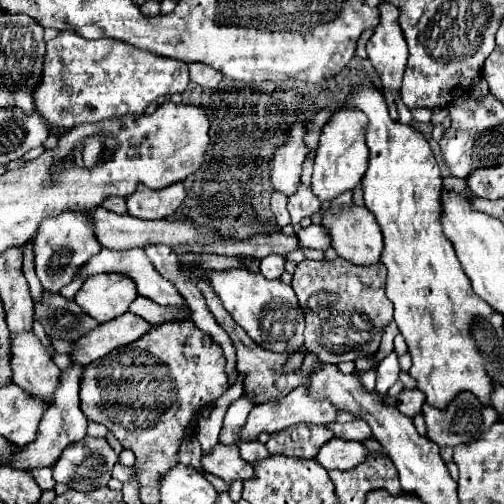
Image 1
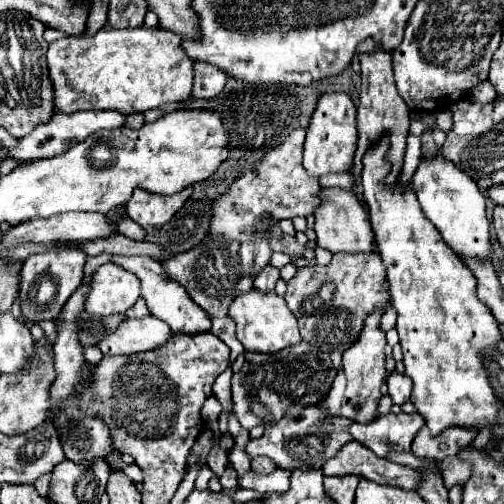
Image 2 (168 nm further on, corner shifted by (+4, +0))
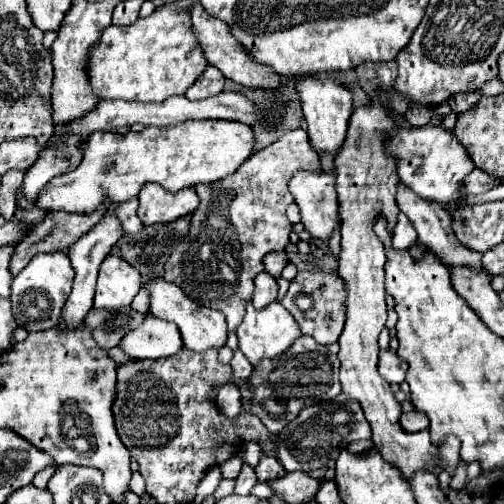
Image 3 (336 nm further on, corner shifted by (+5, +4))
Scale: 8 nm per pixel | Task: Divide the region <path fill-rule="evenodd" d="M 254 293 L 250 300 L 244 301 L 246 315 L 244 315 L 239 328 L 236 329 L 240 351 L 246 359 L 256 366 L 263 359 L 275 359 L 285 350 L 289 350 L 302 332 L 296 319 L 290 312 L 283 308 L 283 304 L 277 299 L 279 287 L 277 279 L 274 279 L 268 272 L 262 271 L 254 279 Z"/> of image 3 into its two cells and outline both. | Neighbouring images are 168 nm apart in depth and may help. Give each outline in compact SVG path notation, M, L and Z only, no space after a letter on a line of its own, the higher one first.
M260 272L254 279L254 285L254 293L251 300L255 308L265 308L268 304L277 300L279 291L277 279L274 279L268 272Z
M251 299L244 301L244 304L246 315L236 329L236 336L238 336L240 351L253 366L261 363L263 359L275 359L275 356L289 350L292 343L302 335L296 319L286 308L283 308L283 304L278 299L261 309L255 308Z

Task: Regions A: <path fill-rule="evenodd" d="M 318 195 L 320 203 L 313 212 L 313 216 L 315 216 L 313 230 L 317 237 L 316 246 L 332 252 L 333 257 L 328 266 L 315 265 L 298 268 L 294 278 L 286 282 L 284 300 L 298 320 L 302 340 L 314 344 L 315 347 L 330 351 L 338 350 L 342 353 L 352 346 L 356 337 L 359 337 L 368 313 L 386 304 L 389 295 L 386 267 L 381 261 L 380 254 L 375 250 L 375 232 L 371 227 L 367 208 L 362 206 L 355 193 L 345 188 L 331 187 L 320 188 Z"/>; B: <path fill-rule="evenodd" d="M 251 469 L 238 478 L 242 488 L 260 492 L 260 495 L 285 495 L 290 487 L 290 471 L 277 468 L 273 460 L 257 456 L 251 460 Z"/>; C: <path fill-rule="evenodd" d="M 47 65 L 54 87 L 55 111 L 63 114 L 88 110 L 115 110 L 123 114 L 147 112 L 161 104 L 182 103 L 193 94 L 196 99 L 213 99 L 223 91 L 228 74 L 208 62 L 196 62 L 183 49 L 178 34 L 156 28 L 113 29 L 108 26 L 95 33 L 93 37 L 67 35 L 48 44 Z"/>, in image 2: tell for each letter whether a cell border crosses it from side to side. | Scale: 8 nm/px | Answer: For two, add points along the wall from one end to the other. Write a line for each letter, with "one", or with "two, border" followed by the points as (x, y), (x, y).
A: two, border (374, 250), (338, 251), (333, 254)
B: two, border (277, 468), (266, 474), (260, 474), (251, 469)
C: two, border (195, 61), (193, 64), (192, 93)

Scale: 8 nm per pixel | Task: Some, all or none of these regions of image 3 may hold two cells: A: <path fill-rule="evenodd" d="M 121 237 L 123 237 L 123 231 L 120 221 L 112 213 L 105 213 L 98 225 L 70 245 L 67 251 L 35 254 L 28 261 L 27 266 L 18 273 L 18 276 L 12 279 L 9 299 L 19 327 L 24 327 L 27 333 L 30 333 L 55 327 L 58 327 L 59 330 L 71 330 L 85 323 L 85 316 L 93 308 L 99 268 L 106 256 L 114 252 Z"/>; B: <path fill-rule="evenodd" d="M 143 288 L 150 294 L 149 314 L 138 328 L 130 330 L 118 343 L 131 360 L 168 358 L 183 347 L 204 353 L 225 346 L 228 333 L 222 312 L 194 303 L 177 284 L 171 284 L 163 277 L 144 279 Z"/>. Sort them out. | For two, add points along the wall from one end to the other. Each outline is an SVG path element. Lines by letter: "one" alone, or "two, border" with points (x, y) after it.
A: two, border (67, 251), (75, 275), (69, 294), (63, 303), (57, 326)
B: two, border (149, 314), (172, 322), (176, 326), (184, 346)

